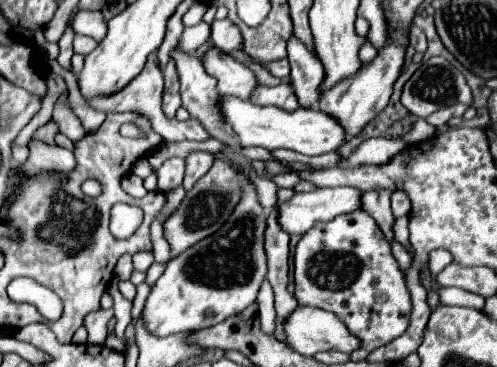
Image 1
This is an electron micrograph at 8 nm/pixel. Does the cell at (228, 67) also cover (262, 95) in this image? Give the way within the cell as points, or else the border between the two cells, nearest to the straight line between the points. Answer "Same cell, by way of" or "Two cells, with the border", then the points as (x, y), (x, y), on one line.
Two cells, with the border (250, 99), (253, 90), (255, 90), (257, 86), (277, 86), (277, 84), (281, 84), (281, 82), (290, 84)

